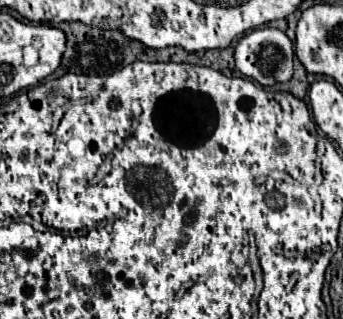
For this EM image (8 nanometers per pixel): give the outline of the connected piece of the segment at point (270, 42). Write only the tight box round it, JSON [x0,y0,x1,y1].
[234,28,294,86]

